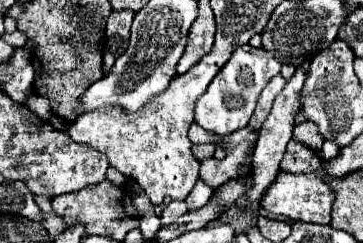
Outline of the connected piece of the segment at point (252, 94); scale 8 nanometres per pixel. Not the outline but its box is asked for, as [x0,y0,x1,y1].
[196,46,280,134]

